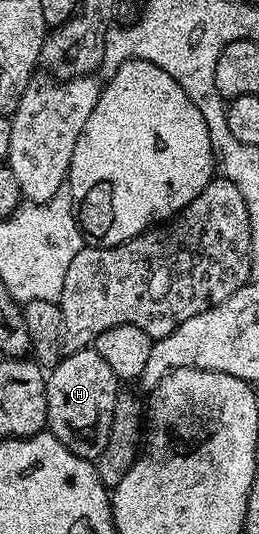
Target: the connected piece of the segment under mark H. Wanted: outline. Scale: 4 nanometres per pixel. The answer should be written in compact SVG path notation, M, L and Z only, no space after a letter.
M96 348L65 353L61 362L48 370L45 390L48 432L75 455L85 461L96 462L97 457L103 455L103 447L107 447L107 435L111 435L111 415L115 415L115 399L119 392L119 378L115 371L107 367L103 355L99 355Z

